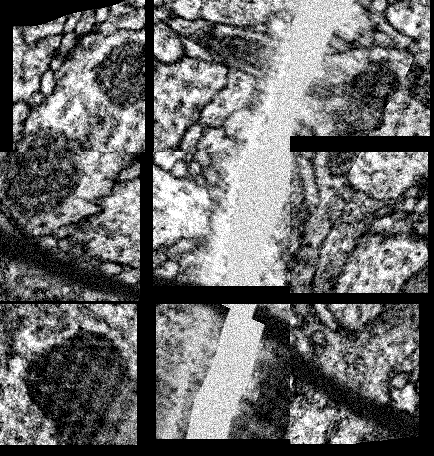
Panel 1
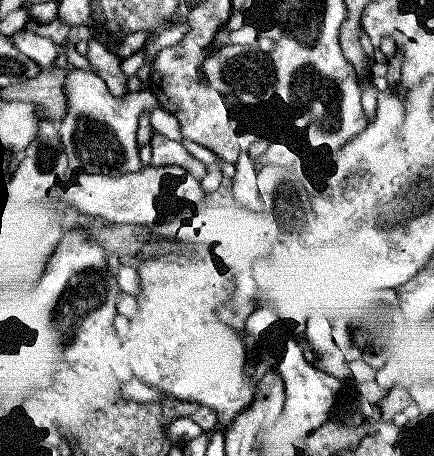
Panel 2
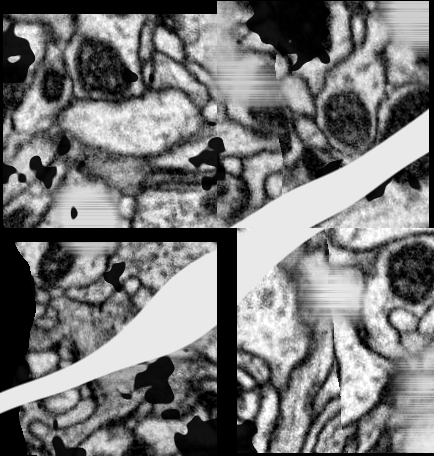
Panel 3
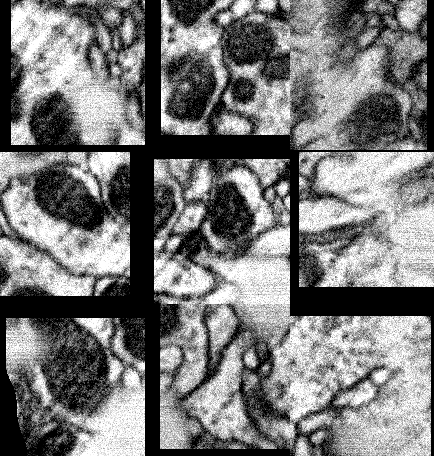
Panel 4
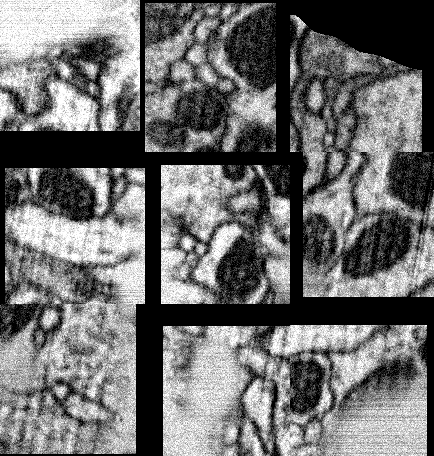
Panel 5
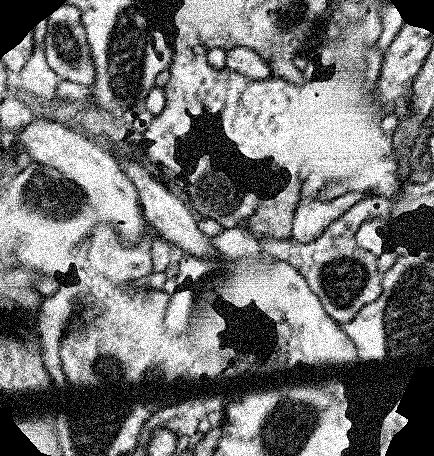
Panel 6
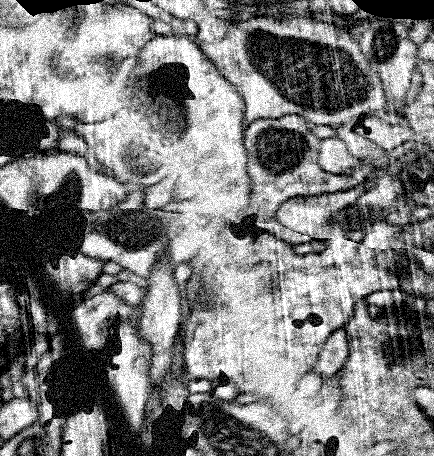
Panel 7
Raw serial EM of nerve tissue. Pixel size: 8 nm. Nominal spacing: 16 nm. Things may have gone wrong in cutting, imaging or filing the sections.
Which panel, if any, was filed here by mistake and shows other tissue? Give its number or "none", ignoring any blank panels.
1

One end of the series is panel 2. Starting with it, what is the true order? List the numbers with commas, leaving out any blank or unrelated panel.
2, 3, 4, 5, 6, 7

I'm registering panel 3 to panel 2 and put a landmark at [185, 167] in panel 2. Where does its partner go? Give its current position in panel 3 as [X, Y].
[187, 91]

